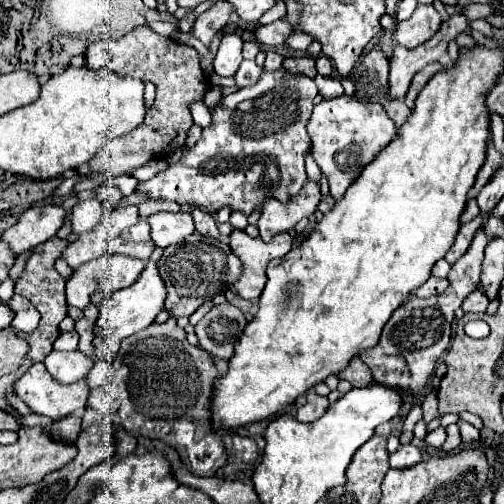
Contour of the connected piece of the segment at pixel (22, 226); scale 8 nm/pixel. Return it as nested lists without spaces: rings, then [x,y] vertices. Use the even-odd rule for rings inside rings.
[[[55,204],[31,206],[27,212],[21,214],[19,222],[3,234],[3,240],[13,248],[13,252],[21,254],[53,238],[57,230],[63,226],[63,218],[65,210],[61,206]]]

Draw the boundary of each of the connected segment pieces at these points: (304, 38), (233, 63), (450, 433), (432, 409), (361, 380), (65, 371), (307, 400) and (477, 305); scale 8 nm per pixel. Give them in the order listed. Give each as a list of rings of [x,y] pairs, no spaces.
[[[291,32],[286,44],[295,51],[305,52],[307,47],[314,41],[314,38],[304,32]]]
[[[225,32],[221,36],[221,44],[219,44],[219,50],[217,50],[215,60],[213,60],[215,74],[219,74],[219,76],[235,76],[239,64],[243,62],[241,48],[243,48],[241,36]]]
[[[457,424],[447,426],[447,440],[443,444],[443,450],[455,450],[455,448],[459,448],[459,444],[461,444],[461,436],[459,436]]]
[[[435,392],[427,394],[421,406],[423,406],[423,420],[425,422],[431,422],[433,418],[437,418],[437,394]]]
[[[357,356],[349,362],[349,366],[345,370],[341,370],[337,374],[337,378],[351,382],[351,386],[369,386],[369,384],[373,384],[369,368]]]
[[[79,350],[73,352],[51,352],[43,360],[47,372],[57,380],[59,384],[75,384],[79,380],[85,380],[89,376],[89,370],[93,368],[91,360],[81,354]]]
[[[309,390],[307,396],[303,398],[303,402],[299,404],[299,408],[295,410],[295,418],[299,422],[313,422],[313,420],[321,418],[327,408],[329,408],[327,396],[319,396],[319,394],[315,394],[315,390]]]
[[[475,290],[463,300],[461,308],[463,308],[463,312],[485,312],[487,304],[489,304],[489,300],[487,300],[485,292],[483,290]]]

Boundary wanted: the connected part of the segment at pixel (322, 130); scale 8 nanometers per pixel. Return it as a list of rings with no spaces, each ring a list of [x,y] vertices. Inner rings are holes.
[[[339,96],[333,100],[321,100],[315,104],[313,114],[307,124],[307,132],[313,142],[313,158],[329,180],[329,192],[335,200],[339,200],[345,190],[357,180],[361,170],[377,158],[377,154],[389,146],[389,142],[397,136],[397,128],[393,120],[385,114],[379,102],[363,104],[351,96]]]

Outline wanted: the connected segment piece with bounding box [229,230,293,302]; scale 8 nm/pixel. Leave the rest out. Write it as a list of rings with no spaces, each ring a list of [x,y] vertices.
[[[235,230],[229,236],[231,250],[245,264],[241,278],[235,282],[235,288],[241,298],[257,302],[257,298],[261,296],[265,282],[267,282],[265,268],[267,268],[269,260],[283,258],[291,250],[291,244],[293,244],[293,238],[287,232],[277,234],[269,244],[265,244],[261,238],[251,238],[243,230]]]

